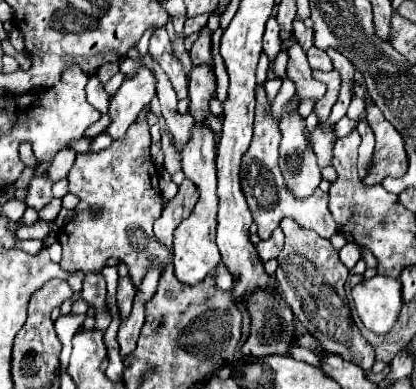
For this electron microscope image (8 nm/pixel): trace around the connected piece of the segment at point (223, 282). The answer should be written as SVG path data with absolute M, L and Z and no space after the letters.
M223 261L217 263L213 279L215 279L215 287L217 287L217 289L221 289L221 291L229 291L229 293L233 291L233 287L235 287L235 283L237 283L237 277L225 267Z

